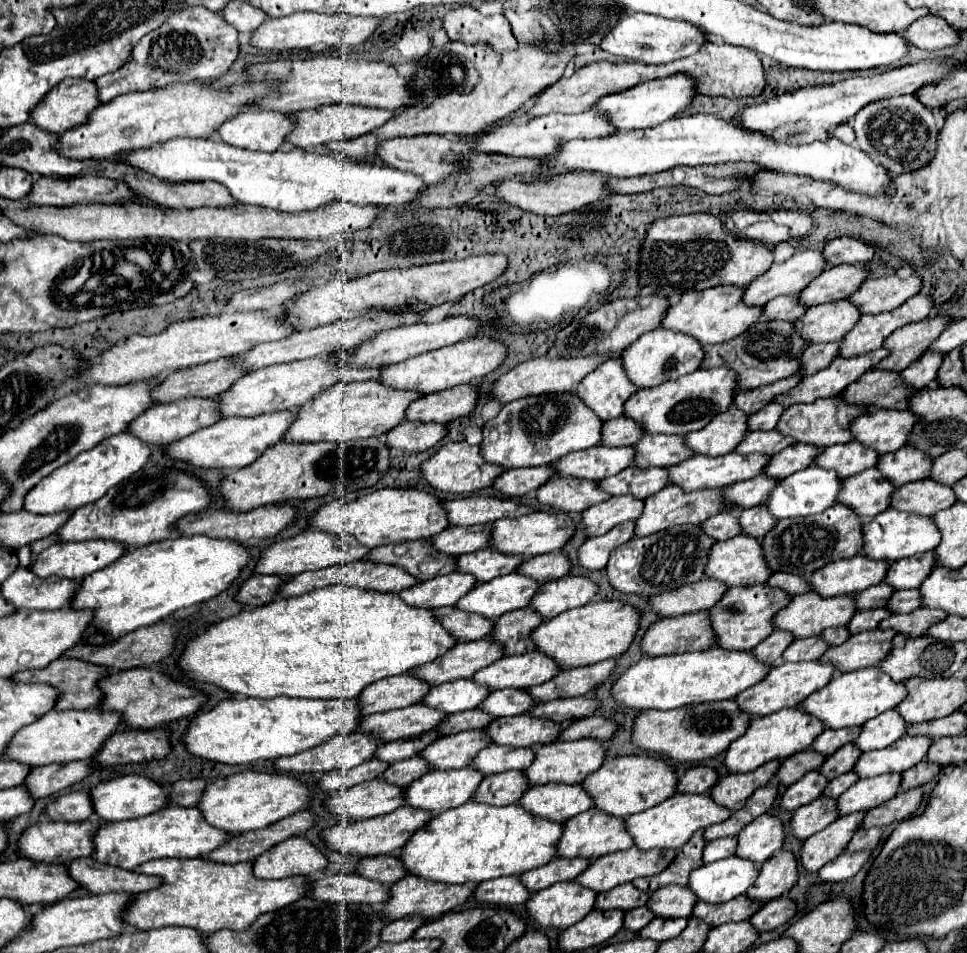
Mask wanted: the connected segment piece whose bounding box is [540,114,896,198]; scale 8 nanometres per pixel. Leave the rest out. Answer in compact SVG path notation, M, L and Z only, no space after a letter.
M688 114L680 118L666 120L660 126L632 130L632 132L616 132L614 136L600 140L572 140L562 144L558 156L544 158L546 168L540 172L542 176L556 176L574 170L594 170L610 176L646 176L656 174L666 168L688 164L728 164L728 162L752 162L764 170L808 176L816 182L828 182L840 186L848 192L858 192L870 198L878 198L882 194L894 196L896 184L894 176L878 162L874 162L860 148L848 146L838 138L816 140L812 144L784 144L776 142L772 136L762 132L746 130L736 120L722 120L714 114Z

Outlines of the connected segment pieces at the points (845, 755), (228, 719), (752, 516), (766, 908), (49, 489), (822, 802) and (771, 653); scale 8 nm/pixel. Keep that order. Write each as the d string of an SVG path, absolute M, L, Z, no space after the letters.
M844 744L834 754L830 754L828 760L824 760L824 764L820 766L820 774L828 776L828 780L832 780L840 774L846 774L846 772L852 770L852 764L856 762L856 756L860 756L860 750L854 748L852 744Z
M226 698L218 702L212 710L200 712L192 718L188 730L182 736L186 750L202 760L222 762L222 764L250 764L256 760L270 760L280 756L292 756L306 748L314 748L320 742L326 742L334 734L350 734L360 722L358 700L304 700L304 698Z
M754 506L740 514L740 528L744 536L760 538L764 536L764 532L768 532L768 528L772 528L772 524L776 522L772 520L772 516L768 516L768 512L764 512L764 506Z
M780 896L776 900L766 902L756 914L752 914L750 924L758 932L766 932L766 930L774 930L774 928L786 924L794 914L796 914L794 902L786 896Z
M116 434L106 438L92 450L78 454L74 460L64 464L62 468L54 470L50 476L42 478L26 496L24 496L24 510L32 514L56 514L56 512L74 512L86 504L94 504L100 500L112 486L120 484L134 472L138 472L150 456L150 446L136 440L132 434Z
M818 798L806 806L800 806L792 820L790 820L790 830L796 838L806 840L812 834L824 830L828 824L832 824L838 818L836 812L836 800L828 798Z
M772 632L772 636L764 638L756 648L752 648L752 656L764 664L776 664L784 652L784 646L792 642L792 636L784 632Z

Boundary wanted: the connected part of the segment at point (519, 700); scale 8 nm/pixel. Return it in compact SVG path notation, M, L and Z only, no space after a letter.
M504 688L504 690L492 690L482 704L478 706L478 710L500 718L500 716L516 716L516 714L524 714L528 712L528 708L534 706L534 700L524 692L524 690L516 690L516 688Z

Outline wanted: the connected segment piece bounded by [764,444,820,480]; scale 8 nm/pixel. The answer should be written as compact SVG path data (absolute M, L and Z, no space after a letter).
M794 444L784 448L782 452L774 454L772 460L766 464L764 474L776 480L782 480L784 476L790 476L798 470L804 470L812 464L812 456L816 456L816 448L808 448L806 444Z

